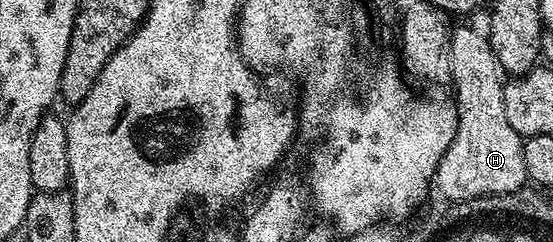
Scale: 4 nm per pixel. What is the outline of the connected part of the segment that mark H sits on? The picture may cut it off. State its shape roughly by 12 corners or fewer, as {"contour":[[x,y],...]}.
{"contour":[[484,33],[449,35],[457,131],[435,190],[450,203],[527,182]]}

